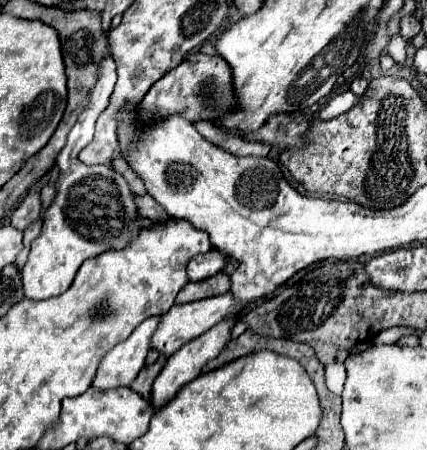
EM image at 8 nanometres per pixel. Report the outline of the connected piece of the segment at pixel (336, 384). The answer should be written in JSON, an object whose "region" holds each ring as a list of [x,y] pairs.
{"region":[[[335,363],[335,365],[327,365],[325,369],[325,375],[327,375],[327,387],[341,395],[343,393],[343,385],[345,385],[345,379],[347,379],[347,371],[345,371],[345,365],[343,363]]]}

